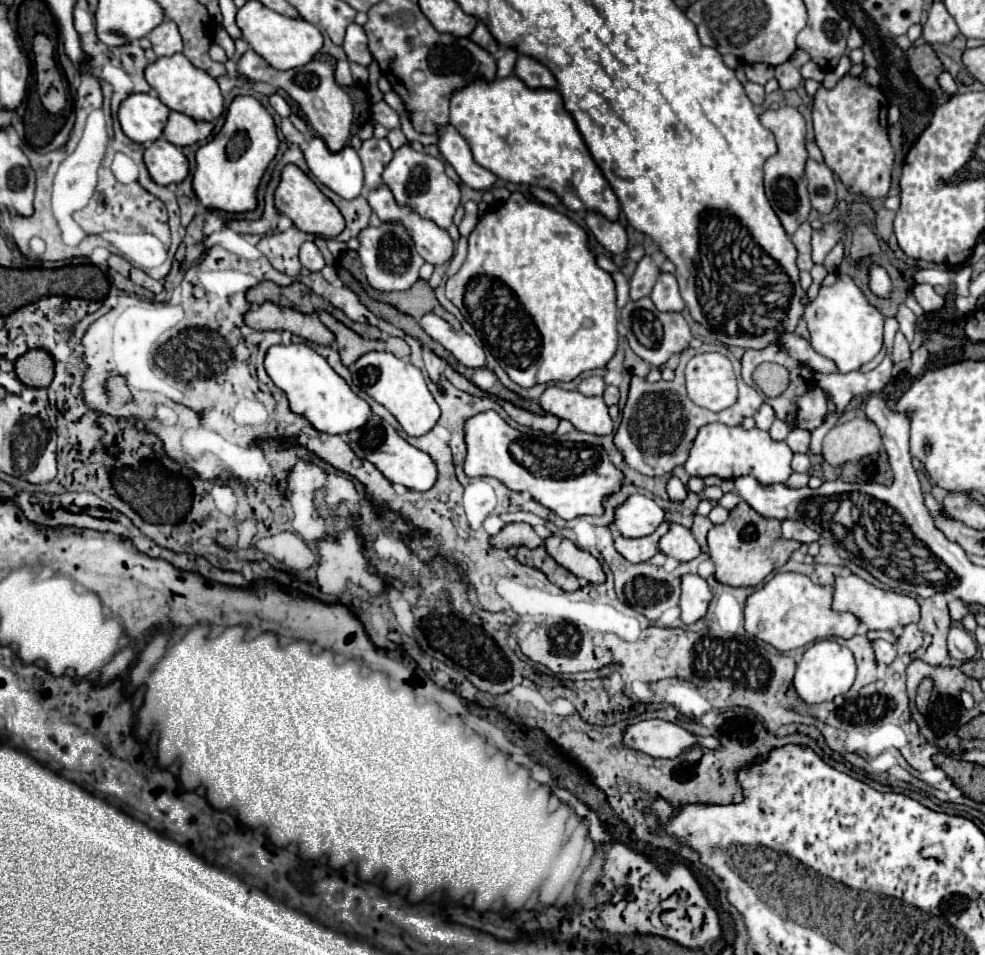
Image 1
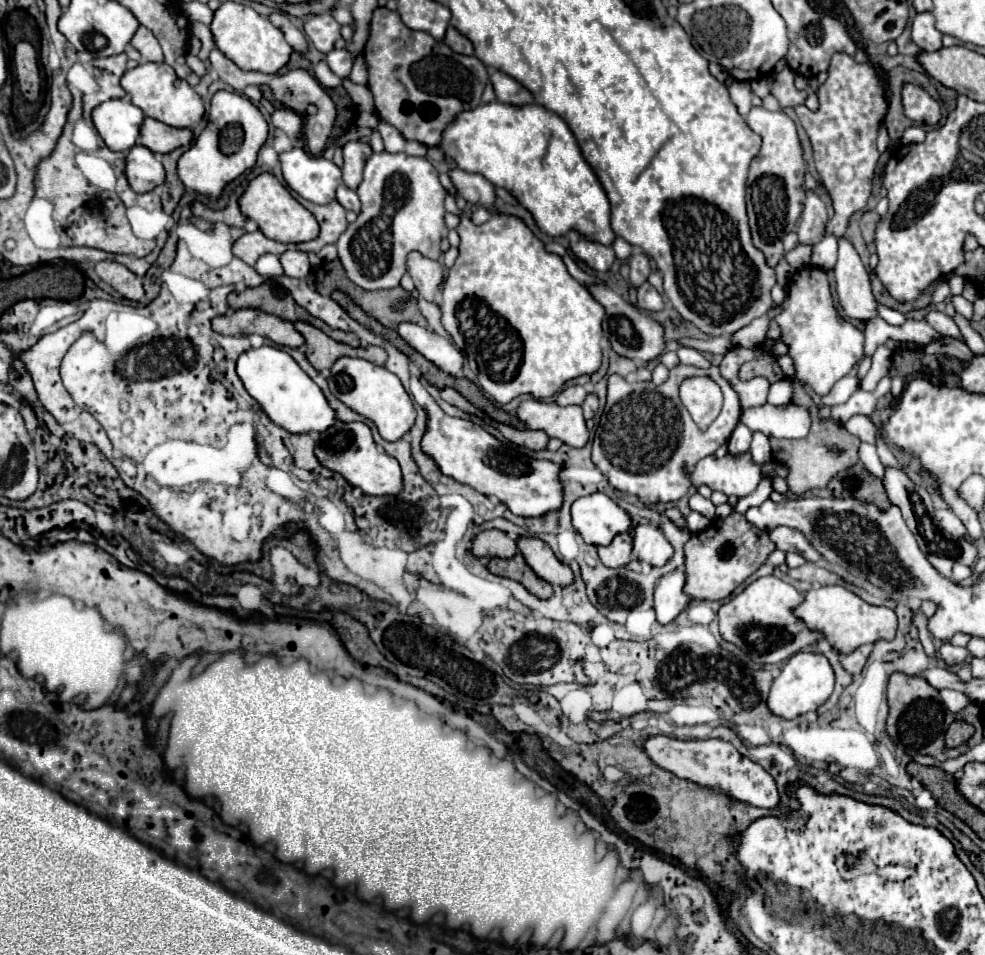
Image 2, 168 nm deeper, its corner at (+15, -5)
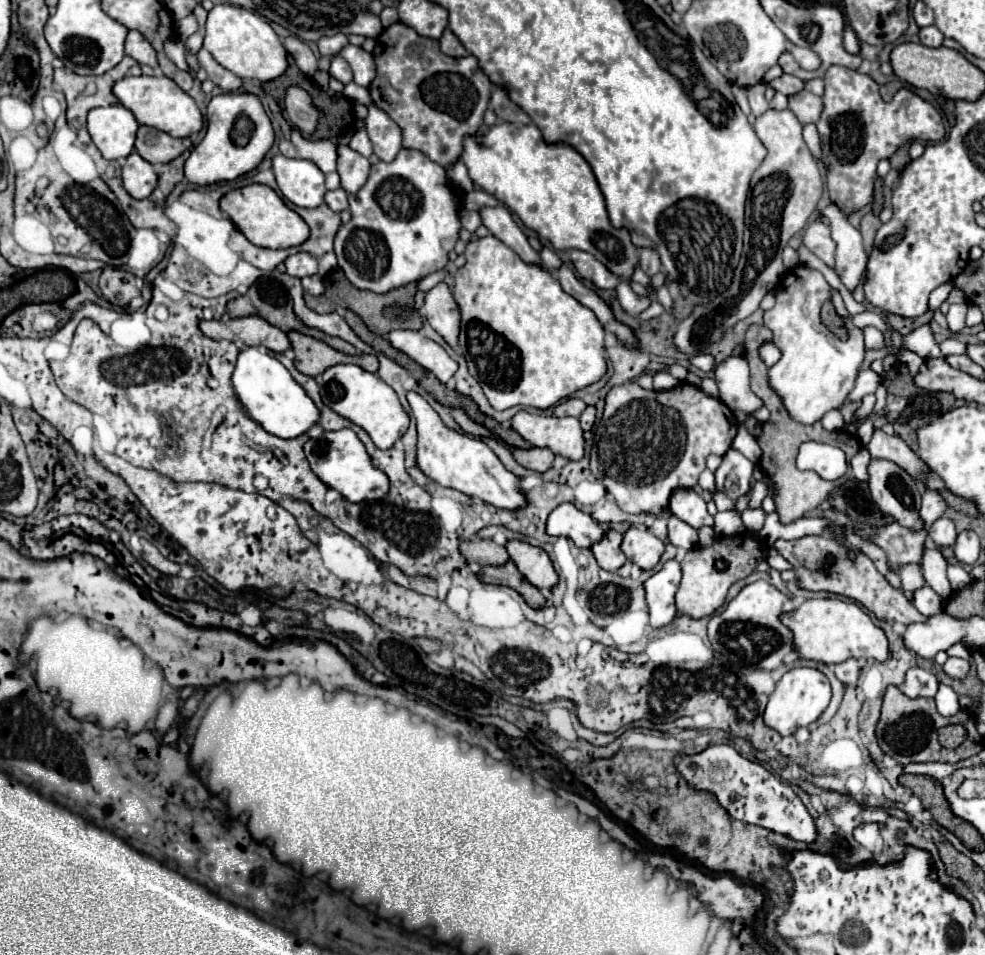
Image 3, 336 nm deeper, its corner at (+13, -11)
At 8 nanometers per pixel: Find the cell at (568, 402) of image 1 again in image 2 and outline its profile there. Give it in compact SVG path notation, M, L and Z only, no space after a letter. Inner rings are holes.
M524 400L518 418L530 430L544 430L550 438L558 438L572 448L582 448L588 442L588 430L580 406L558 406L556 402Z

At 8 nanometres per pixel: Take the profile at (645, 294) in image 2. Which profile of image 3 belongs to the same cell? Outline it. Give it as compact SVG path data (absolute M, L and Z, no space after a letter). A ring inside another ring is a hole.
M624 280L616 286L616 292L618 292L618 300L620 300L622 308L628 314L632 314L632 316L638 316L642 310L646 310L650 306L650 296L638 296L638 294L634 294L630 290L628 282L624 282Z

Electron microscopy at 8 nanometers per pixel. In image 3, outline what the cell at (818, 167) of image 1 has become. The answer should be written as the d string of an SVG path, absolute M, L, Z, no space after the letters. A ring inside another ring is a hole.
M814 218L814 220L804 228L802 244L804 244L810 252L814 252L820 260L824 260L828 266L834 266L836 242L832 240L830 226L824 224L820 218Z

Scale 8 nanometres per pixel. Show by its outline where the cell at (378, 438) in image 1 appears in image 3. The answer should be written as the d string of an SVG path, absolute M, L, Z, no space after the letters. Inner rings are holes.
M350 428L336 430L336 432L324 432L318 440L310 438L304 446L304 452L306 452L306 458L314 474L322 482L326 482L330 488L338 490L348 502L382 500L390 490L388 476L372 464L364 444L356 436L356 432Z

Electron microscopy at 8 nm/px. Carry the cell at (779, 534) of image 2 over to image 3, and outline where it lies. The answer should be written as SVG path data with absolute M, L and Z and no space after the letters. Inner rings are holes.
M804 536L798 540L776 540L774 548L796 568L800 586L812 592L832 592L846 598L852 598L860 604L864 604L870 612L876 614L876 618L884 618L890 622L924 622L926 616L922 616L902 594L902 590L890 586L890 582L876 570L874 562L866 554L858 554L856 562L848 558L846 544L836 542L830 536Z

